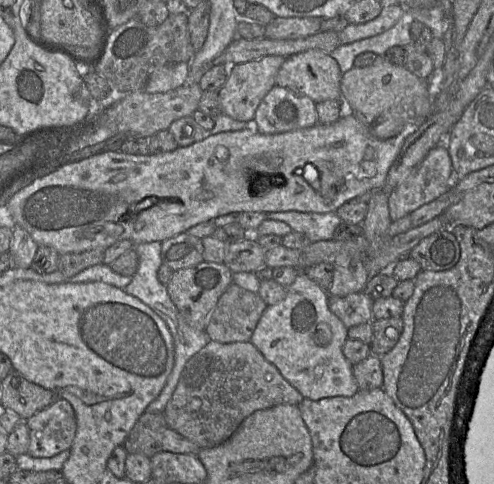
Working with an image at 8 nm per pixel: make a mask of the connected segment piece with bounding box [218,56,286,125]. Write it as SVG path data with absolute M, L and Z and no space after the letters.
M265 56L229 66L227 81L218 91L221 113L253 125L256 109L267 93L276 85L276 75L285 59L286 57L283 56Z

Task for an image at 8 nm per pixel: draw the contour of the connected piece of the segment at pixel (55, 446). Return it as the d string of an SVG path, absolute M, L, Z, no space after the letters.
M62 398L27 418L26 425L29 430L26 454L35 458L50 458L70 449L77 427L72 405Z

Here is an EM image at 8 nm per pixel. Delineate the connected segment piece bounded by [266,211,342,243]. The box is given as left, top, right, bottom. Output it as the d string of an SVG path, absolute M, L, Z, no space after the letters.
M272 212L266 213L268 219L282 221L293 231L304 234L312 243L322 240L332 240L337 227L342 224L335 212Z

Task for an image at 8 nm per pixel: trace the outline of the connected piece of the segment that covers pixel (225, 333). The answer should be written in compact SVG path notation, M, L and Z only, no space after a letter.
M231 284L219 298L205 332L211 341L248 342L267 307L258 293Z

